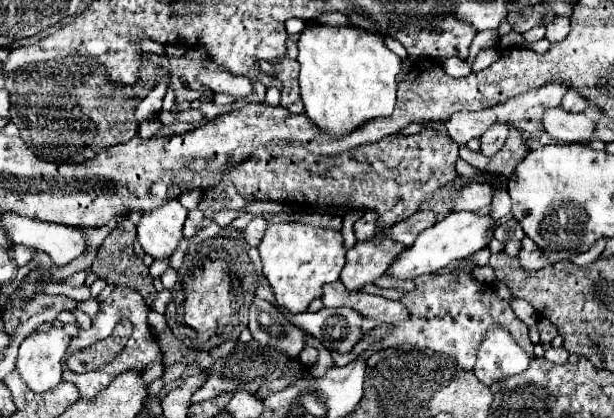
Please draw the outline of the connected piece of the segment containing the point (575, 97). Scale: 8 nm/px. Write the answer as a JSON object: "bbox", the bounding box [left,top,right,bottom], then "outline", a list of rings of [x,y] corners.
{"bbox":[561,91,589,113],"outline":[[[569,91],[561,103],[561,107],[565,111],[571,111],[571,113],[579,113],[579,111],[585,111],[585,107],[589,105],[589,101],[579,93],[579,91]]]}

